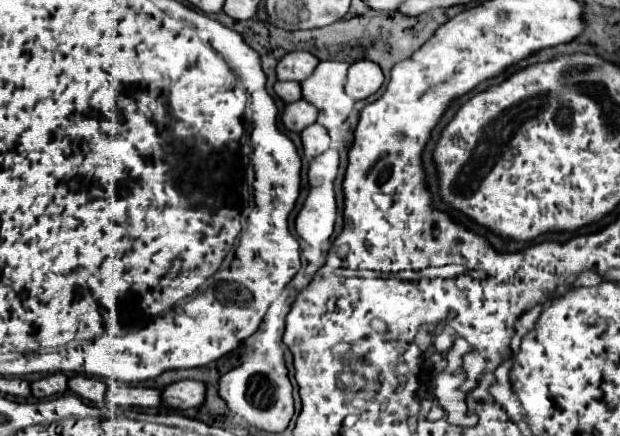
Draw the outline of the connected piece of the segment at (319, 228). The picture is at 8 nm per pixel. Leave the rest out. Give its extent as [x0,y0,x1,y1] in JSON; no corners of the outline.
[295,185,337,241]

